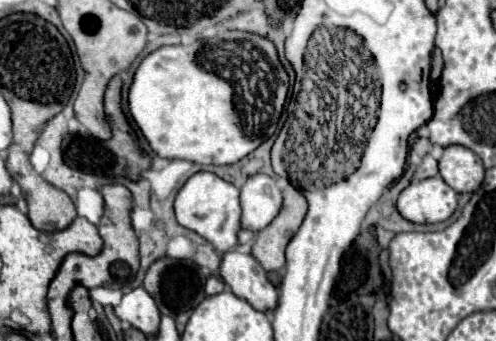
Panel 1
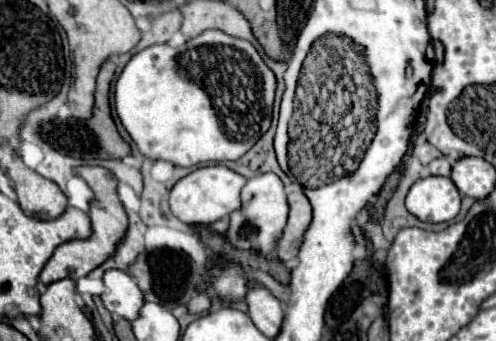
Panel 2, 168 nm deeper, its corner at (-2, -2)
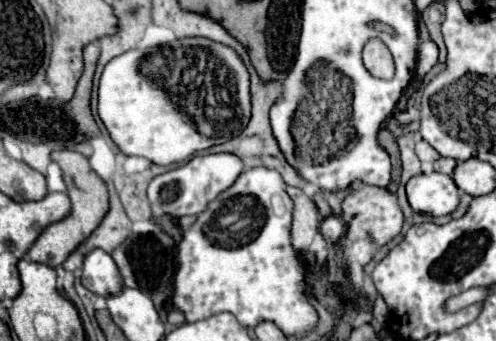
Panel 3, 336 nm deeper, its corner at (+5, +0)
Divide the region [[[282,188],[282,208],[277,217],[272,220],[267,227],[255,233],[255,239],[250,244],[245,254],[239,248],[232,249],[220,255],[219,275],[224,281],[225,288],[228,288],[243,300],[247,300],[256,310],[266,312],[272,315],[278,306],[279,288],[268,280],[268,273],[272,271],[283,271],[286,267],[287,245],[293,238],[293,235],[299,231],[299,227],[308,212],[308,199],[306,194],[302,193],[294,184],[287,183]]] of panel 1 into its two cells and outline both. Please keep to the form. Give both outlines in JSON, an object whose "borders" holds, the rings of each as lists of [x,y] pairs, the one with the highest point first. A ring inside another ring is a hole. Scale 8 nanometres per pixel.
{"borders":[[[[287,183],[282,188],[282,208],[277,217],[267,227],[255,233],[255,239],[250,244],[249,253],[255,257],[266,270],[283,271],[286,267],[287,245],[308,212],[308,199],[294,184]]],[[[236,248],[220,255],[218,271],[225,288],[271,316],[278,306],[279,288],[268,280],[268,273],[249,251],[239,251]]]]}

